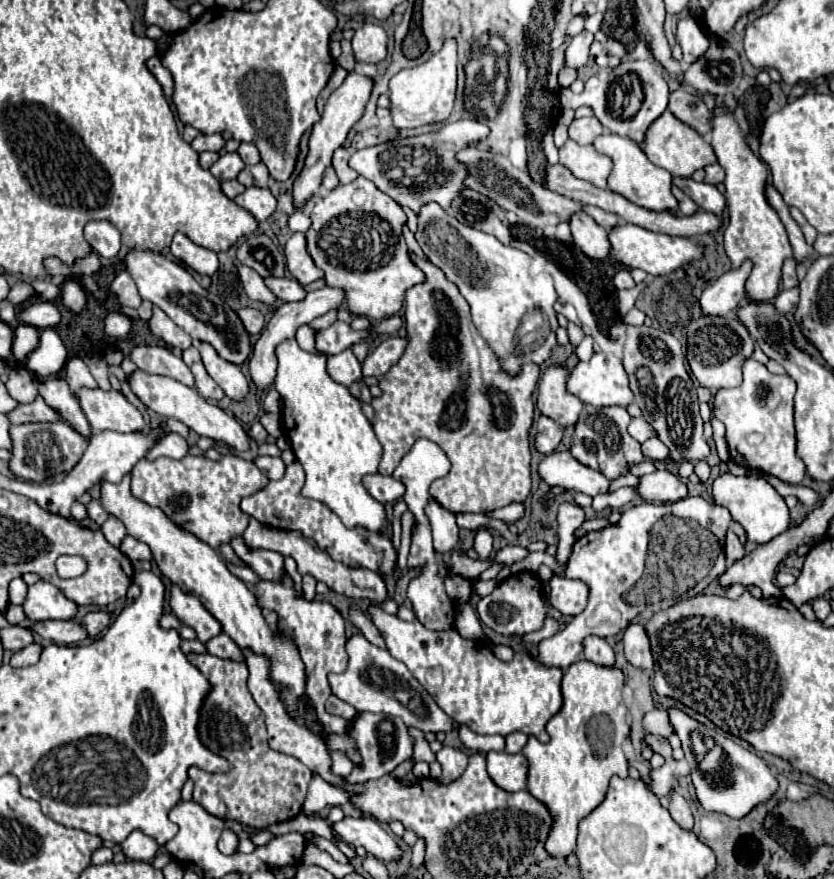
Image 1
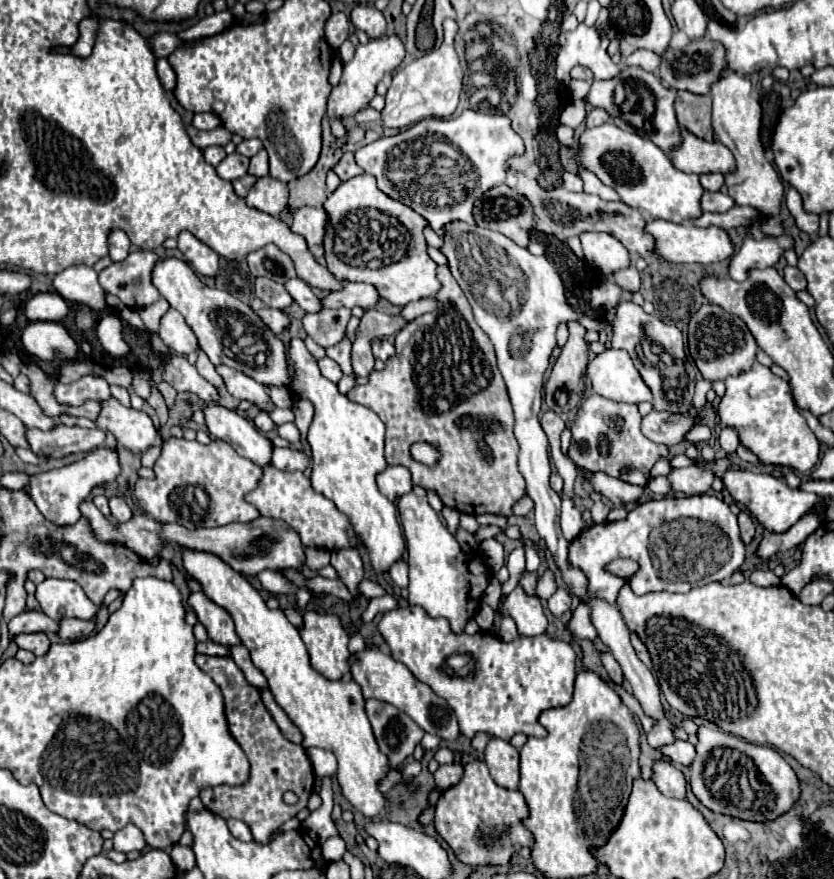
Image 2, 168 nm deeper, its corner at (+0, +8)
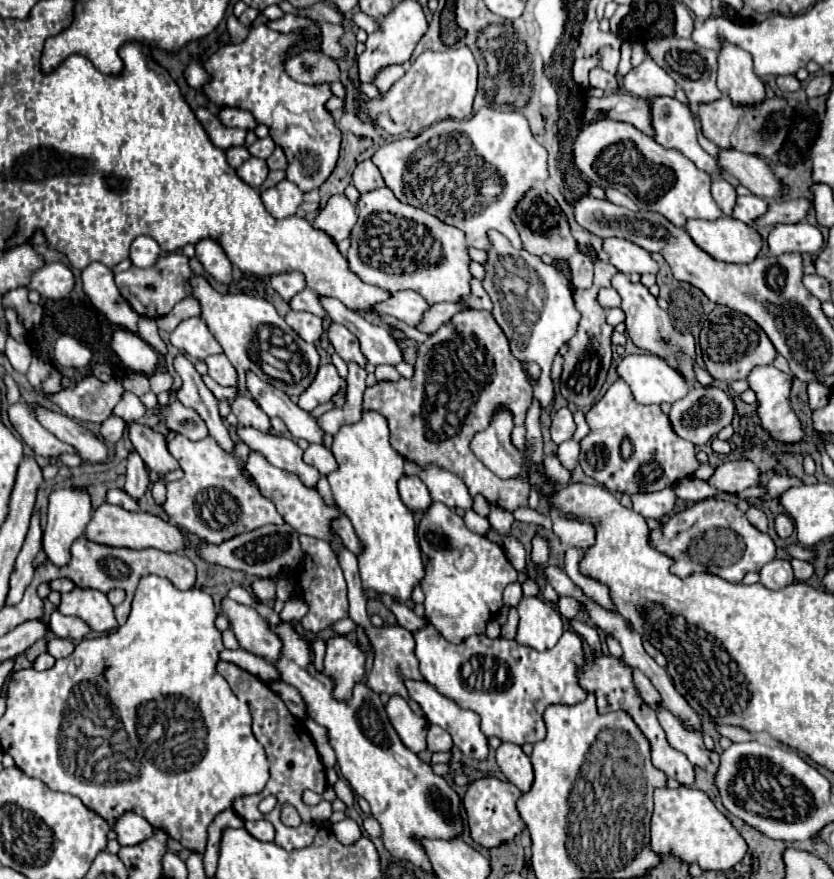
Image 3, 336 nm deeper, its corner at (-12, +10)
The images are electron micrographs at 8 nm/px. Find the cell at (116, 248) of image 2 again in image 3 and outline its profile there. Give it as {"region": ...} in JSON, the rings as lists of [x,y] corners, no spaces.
{"region":[[[140,235],[132,241],[132,247],[130,247],[130,261],[136,265],[136,267],[152,267],[160,255],[160,247],[158,243],[152,239],[152,237],[146,237],[146,235]]]}

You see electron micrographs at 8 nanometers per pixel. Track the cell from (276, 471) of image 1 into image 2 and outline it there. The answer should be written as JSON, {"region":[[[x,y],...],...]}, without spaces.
{"region":[[[274,449],[272,455],[272,467],[282,471],[304,471],[312,465],[312,459],[296,449]]]}

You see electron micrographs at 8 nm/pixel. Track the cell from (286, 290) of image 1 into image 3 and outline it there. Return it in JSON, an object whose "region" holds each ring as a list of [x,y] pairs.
{"region":[[[320,297],[320,305],[332,321],[342,323],[358,337],[360,349],[372,365],[398,365],[404,359],[404,345],[398,339],[392,339],[392,333],[386,325],[368,323],[364,317],[350,311],[344,307],[344,303],[332,297]]]}

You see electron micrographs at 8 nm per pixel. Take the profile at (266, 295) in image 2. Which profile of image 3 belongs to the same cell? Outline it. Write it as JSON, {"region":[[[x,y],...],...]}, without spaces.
{"region":[[[304,289],[304,291],[300,291],[300,295],[294,295],[292,299],[290,299],[290,309],[296,309],[296,311],[310,311],[310,313],[314,313],[314,315],[318,315],[318,317],[326,317],[326,313],[324,313],[324,309],[320,307],[320,303],[318,303],[318,295],[312,291],[312,289]]]}

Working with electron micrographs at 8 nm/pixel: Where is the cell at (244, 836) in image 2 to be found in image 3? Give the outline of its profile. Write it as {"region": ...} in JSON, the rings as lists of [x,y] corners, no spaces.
{"region":[[[268,819],[246,821],[244,829],[258,841],[274,841],[274,827],[272,827],[272,823],[268,823]]]}

